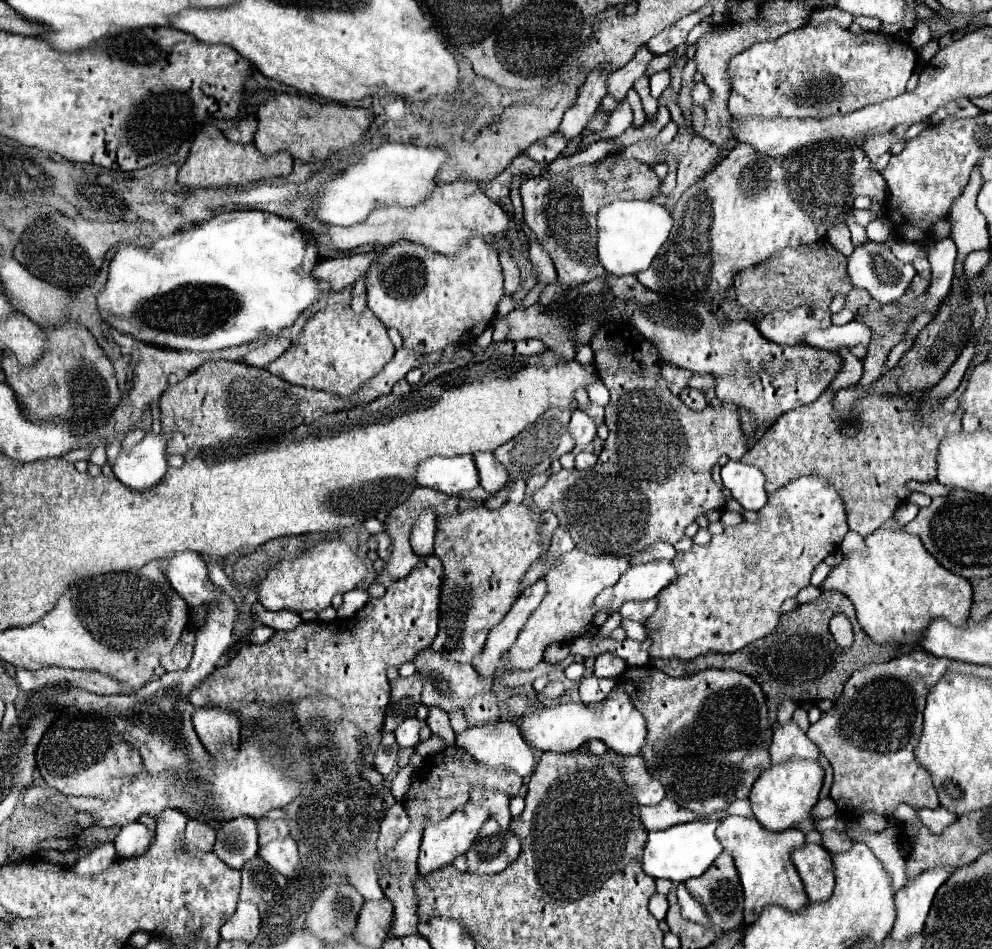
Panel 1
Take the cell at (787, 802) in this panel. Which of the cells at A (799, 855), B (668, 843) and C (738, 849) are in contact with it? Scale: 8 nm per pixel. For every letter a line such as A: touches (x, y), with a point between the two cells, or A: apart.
A: apart
B: apart
C: touches (771, 830)

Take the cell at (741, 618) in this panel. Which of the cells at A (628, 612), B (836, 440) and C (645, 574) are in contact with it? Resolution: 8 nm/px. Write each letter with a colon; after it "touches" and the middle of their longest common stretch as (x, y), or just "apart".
A: touches (653, 611)
B: touches (827, 480)
C: touches (673, 581)

